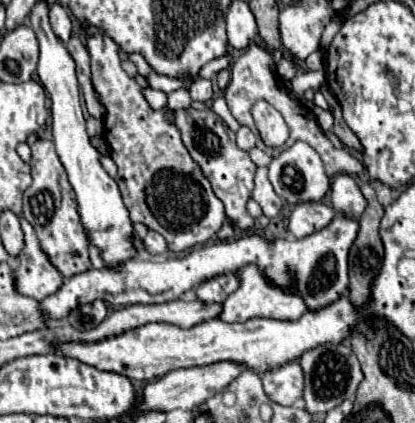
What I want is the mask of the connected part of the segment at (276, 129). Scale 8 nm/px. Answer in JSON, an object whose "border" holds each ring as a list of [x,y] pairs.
{"border":[[[259,100],[253,104],[253,118],[255,118],[255,126],[265,142],[265,146],[277,148],[283,146],[289,138],[289,126],[283,120],[283,116],[269,106],[269,102]]]}

